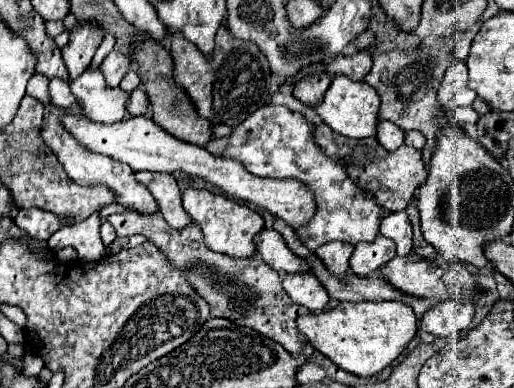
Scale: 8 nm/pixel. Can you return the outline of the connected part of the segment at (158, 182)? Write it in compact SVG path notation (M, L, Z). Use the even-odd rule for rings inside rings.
M137 172L135 174L153 194L153 198L157 200L163 218L167 220L167 224L171 228L187 228L191 224L195 224L191 220L191 216L185 212L185 208L181 206L181 190L175 182L175 178L171 174L157 174L157 172Z

